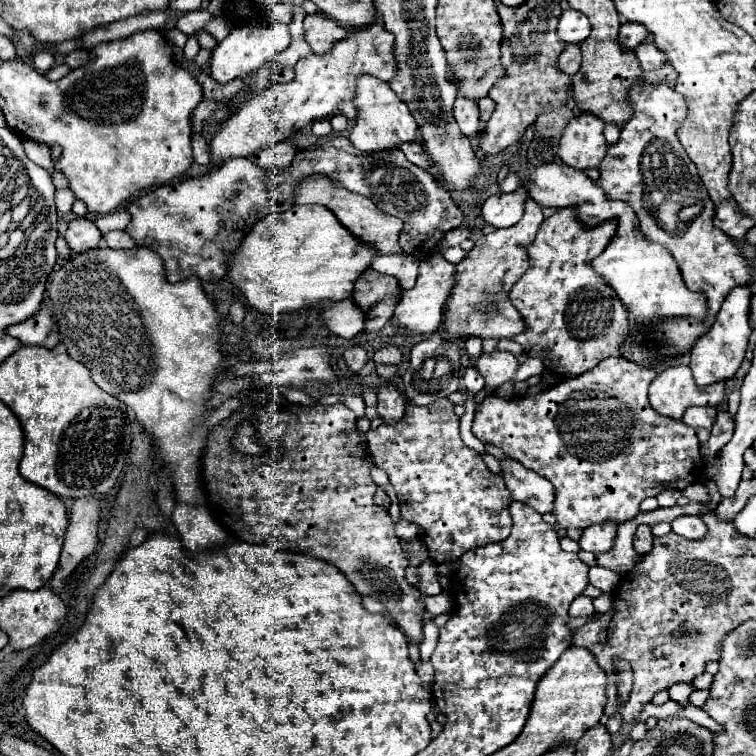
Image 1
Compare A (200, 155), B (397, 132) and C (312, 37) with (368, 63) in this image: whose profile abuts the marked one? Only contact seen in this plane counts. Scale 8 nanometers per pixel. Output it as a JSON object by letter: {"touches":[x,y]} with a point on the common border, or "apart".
{"A":{"touches":[209,153]},"B":{"touches":[364,74]},"C":{"touches":[332,44]}}

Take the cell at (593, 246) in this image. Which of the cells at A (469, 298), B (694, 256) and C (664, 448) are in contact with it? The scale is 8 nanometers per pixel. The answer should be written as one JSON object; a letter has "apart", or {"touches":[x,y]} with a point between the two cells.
{"A":{"touches":[518,279]},"B":{"touches":[624,344]},"C":{"touches":[590,368]}}

